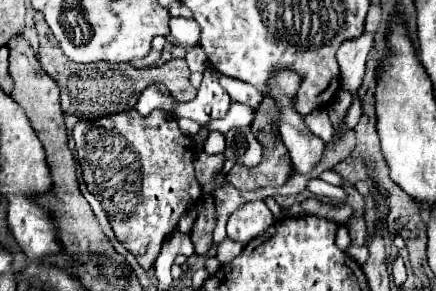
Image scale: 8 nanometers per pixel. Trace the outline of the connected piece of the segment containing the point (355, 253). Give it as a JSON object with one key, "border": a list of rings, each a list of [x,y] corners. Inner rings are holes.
{"border":[[[352,244],[352,246],[346,250],[346,254],[352,256],[360,266],[368,260],[368,248],[366,248],[366,246],[354,246],[354,244]]]}

